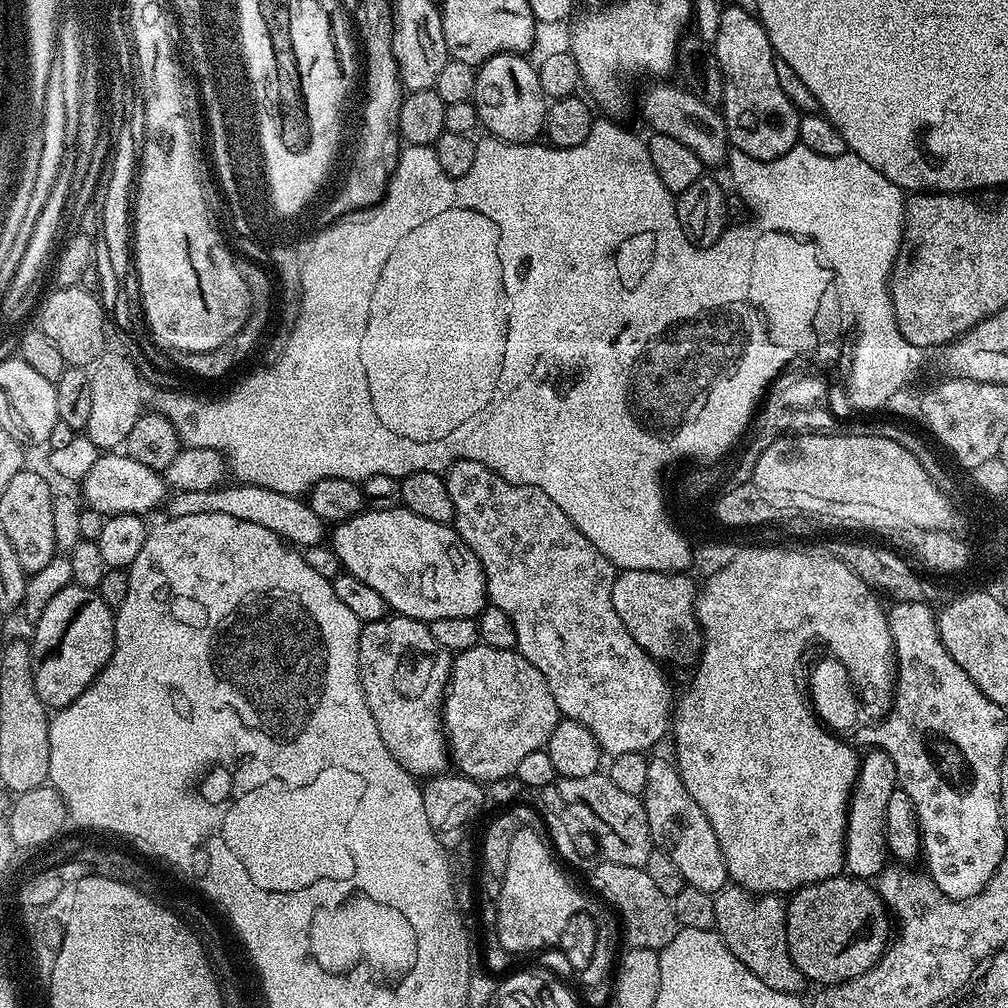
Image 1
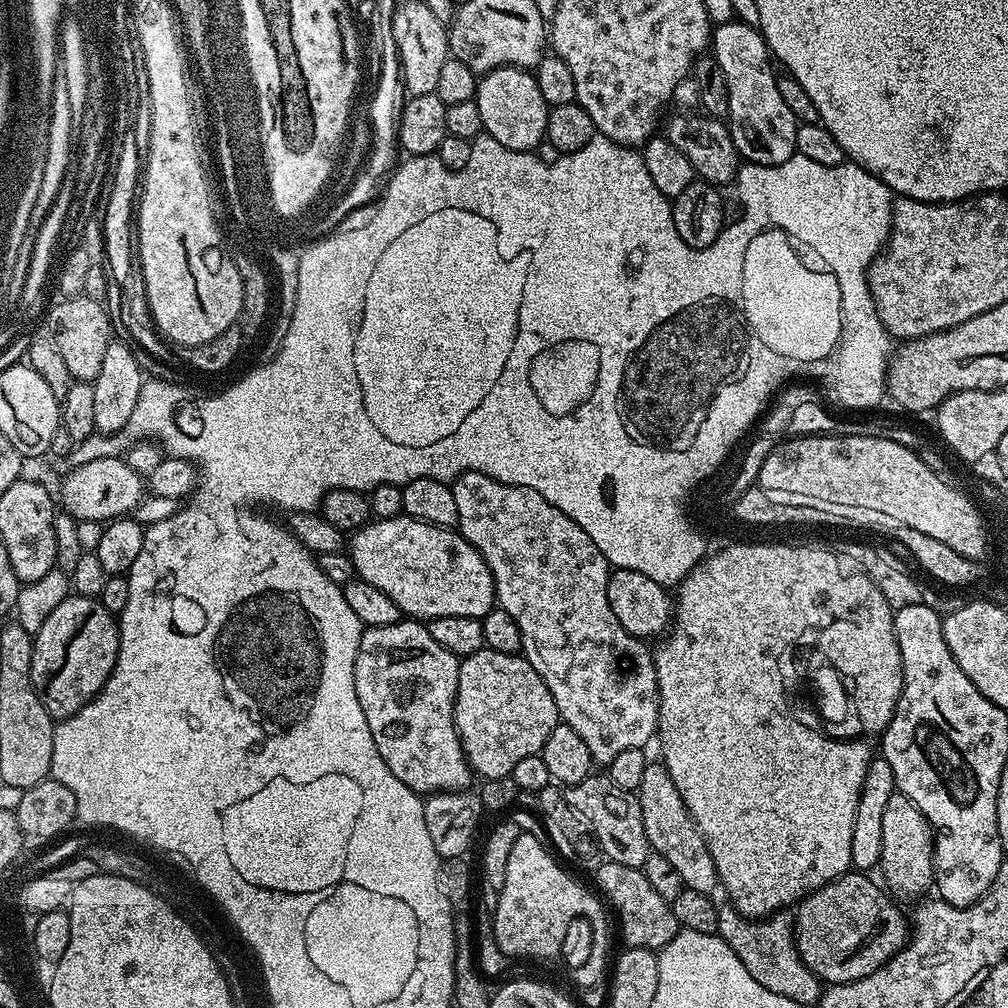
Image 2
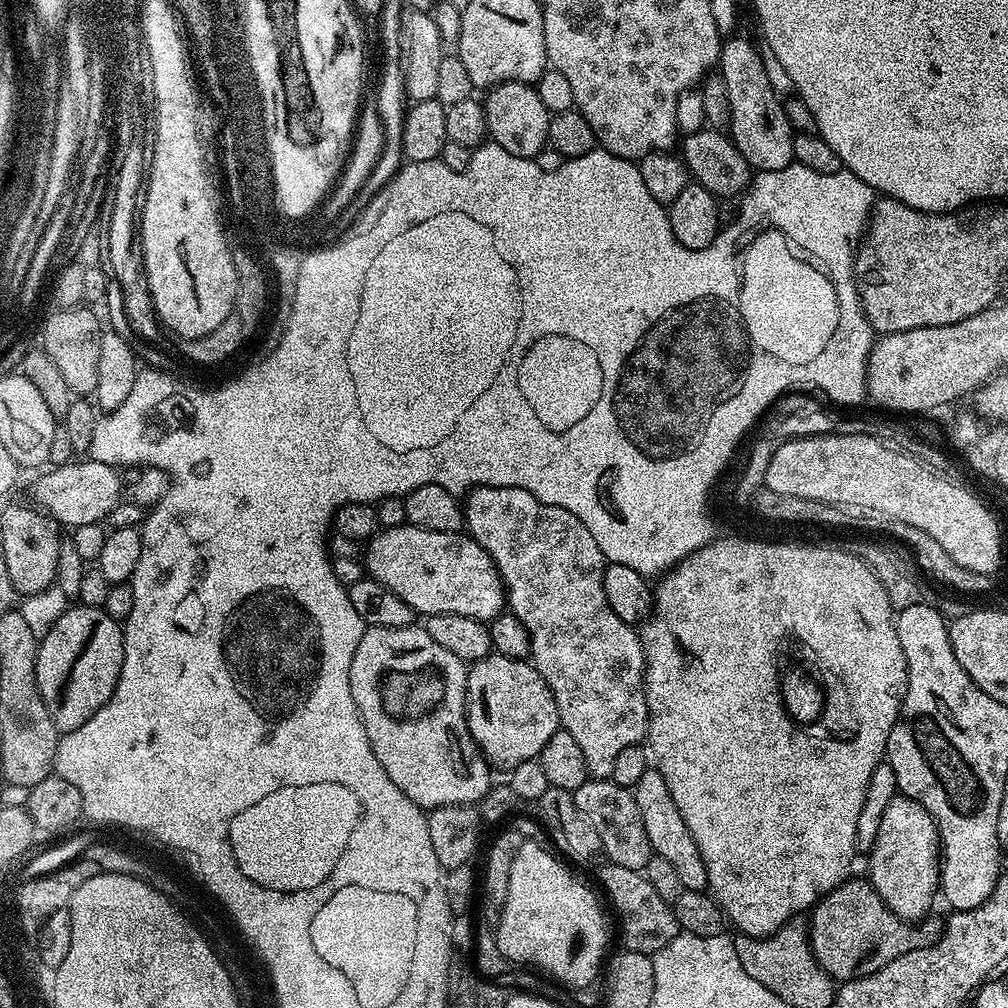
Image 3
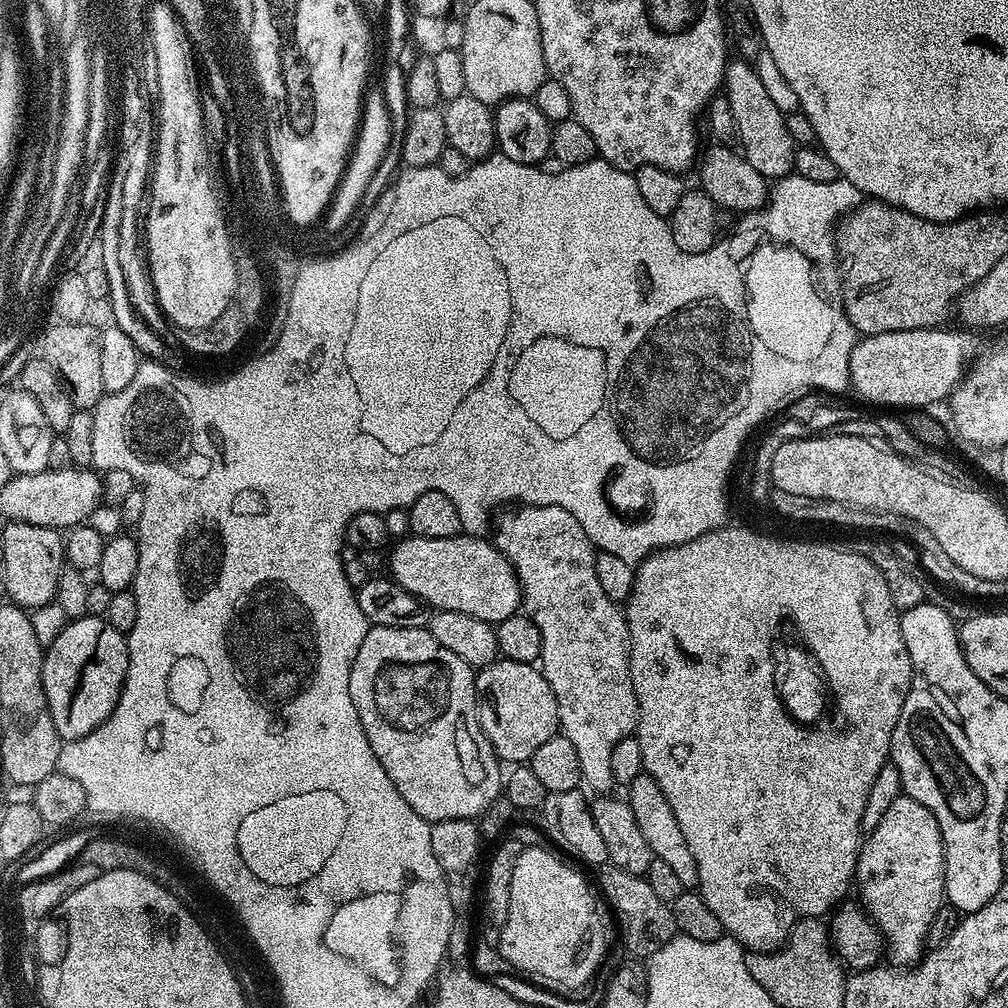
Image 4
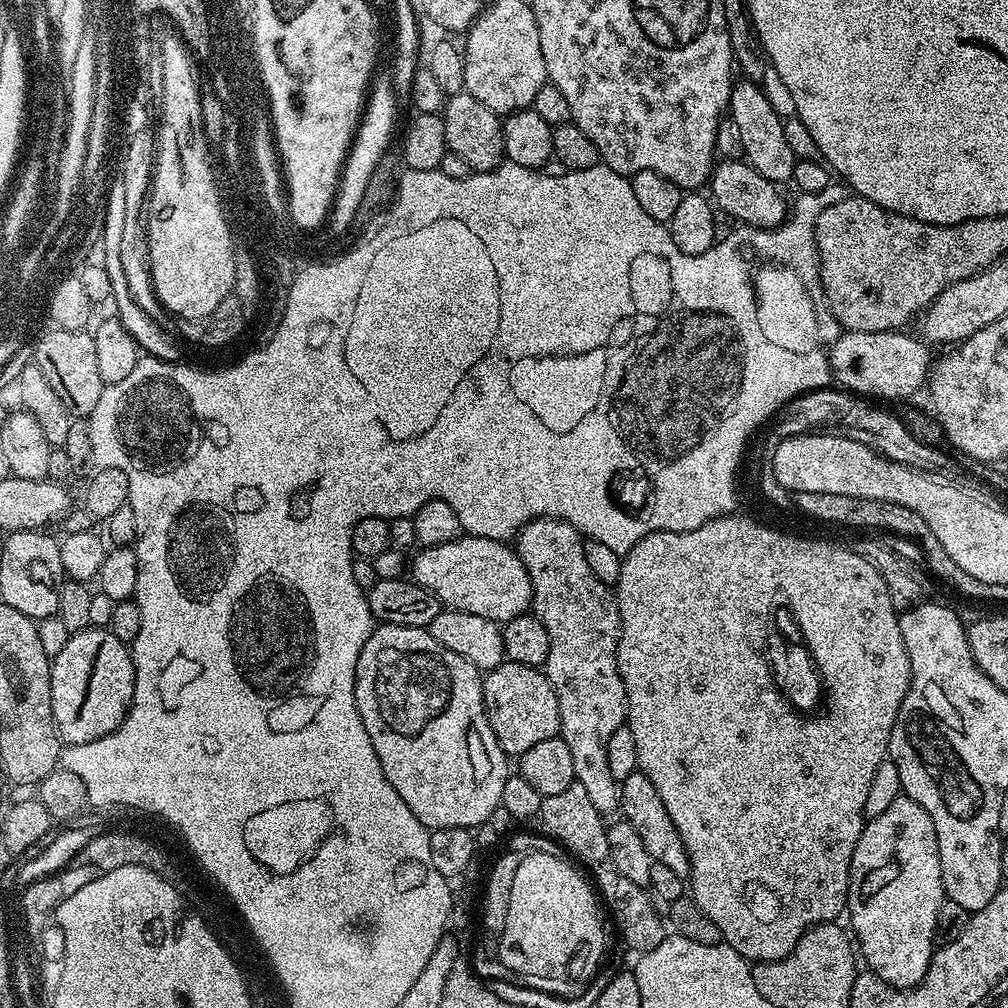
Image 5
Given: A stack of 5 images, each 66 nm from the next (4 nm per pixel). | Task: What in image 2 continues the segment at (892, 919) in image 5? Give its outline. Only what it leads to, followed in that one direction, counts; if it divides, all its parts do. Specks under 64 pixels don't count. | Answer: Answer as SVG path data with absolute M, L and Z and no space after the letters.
M893 792L882 813L882 854L878 865L878 872L884 875L883 883L889 893L897 897L923 897L923 892L933 887L933 843L932 828L922 810L918 810L918 806L914 806L914 802L910 802L910 798L906 798L901 792Z

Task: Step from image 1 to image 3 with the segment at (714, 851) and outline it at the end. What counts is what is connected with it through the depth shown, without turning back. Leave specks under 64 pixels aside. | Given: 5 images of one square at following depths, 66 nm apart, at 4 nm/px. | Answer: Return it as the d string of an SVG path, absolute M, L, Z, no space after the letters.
M649 766L646 774L638 778L634 795L638 802L638 811L642 814L642 826L646 826L646 838L650 842L653 853L666 858L666 862L674 865L678 879L682 881L682 886L687 891L705 891L708 886L706 862L702 862L698 842L694 842L690 830L686 830L686 822L682 822L682 814L678 814L678 806L674 806L674 798L670 798L670 790L666 788L666 778L662 778L662 774L655 766Z

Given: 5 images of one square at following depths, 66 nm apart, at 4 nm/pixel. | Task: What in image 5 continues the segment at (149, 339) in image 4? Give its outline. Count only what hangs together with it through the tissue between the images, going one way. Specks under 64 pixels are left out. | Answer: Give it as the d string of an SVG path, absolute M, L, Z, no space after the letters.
M120 175L111 177L111 186L106 192L106 208L103 220L103 232L100 239L102 246L102 265L104 266L111 284L112 304L116 306L116 318L125 326L127 333L134 338L136 345L143 353L157 357L159 359L171 360L178 358L182 353L179 346L167 336L167 331L163 325L156 323L146 310L142 310L137 303L133 302L129 290L129 283L126 282L126 274L123 273L121 260L121 244L123 233L123 219L126 215L126 189Z

